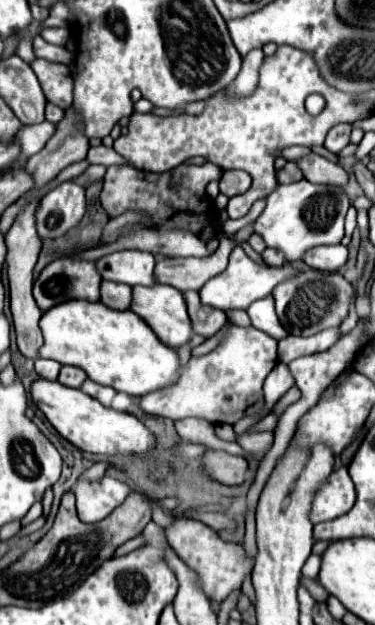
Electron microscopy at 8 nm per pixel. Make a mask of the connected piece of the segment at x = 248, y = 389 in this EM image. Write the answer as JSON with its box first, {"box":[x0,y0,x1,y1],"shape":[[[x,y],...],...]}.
{"box":[140,325,276,425],"shape":[[[232,325],[224,341],[210,353],[190,357],[182,369],[178,383],[162,387],[142,397],[140,409],[148,415],[168,417],[172,421],[184,417],[198,417],[210,423],[234,425],[242,417],[264,417],[262,385],[266,375],[276,367],[276,341],[256,327]]]}

